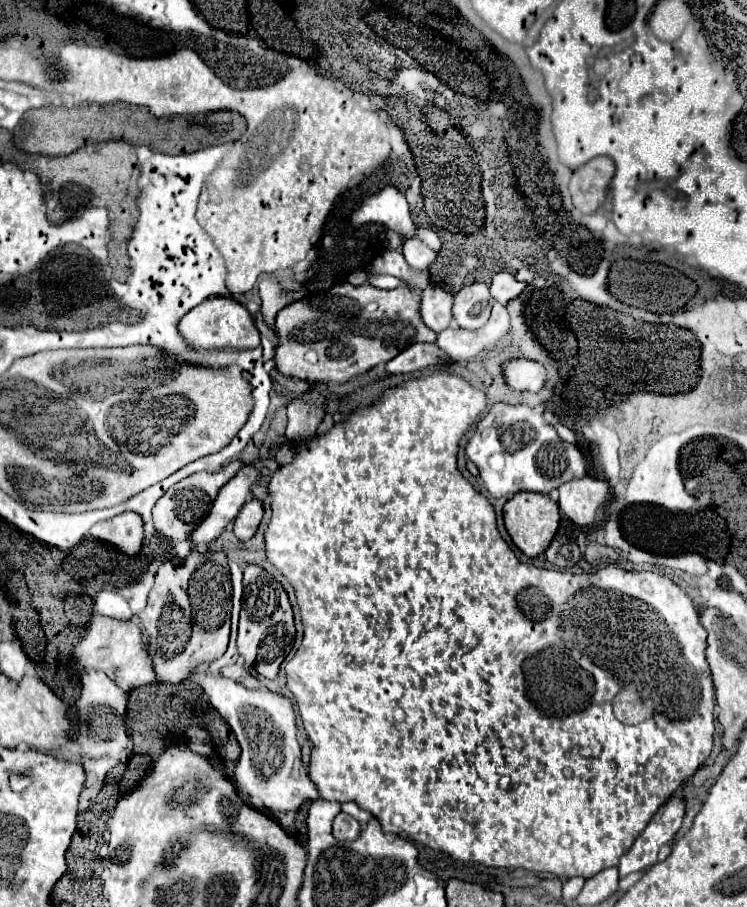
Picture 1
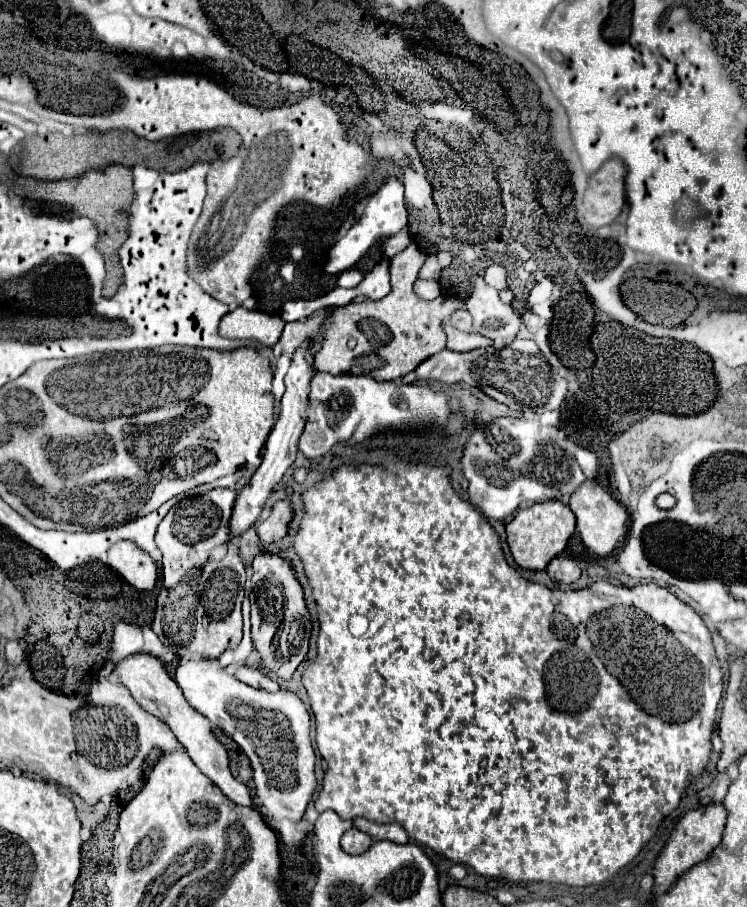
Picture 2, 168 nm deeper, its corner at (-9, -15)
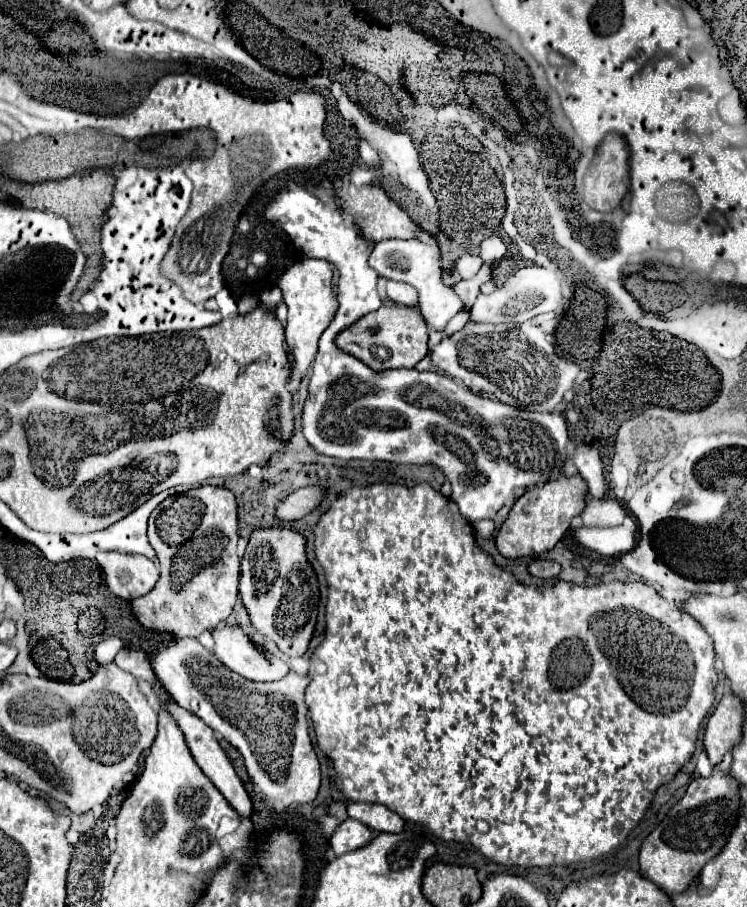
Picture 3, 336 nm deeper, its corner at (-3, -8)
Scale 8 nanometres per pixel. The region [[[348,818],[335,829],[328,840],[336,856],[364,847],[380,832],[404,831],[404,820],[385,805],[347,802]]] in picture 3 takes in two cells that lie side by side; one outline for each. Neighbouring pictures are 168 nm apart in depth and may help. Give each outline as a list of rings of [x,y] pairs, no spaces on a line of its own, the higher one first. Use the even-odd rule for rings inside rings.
[[[347,802],[348,818],[361,821],[374,832],[397,834],[404,831],[404,820],[385,805]]]
[[[353,818],[342,820],[338,826],[328,840],[329,847],[336,856],[364,847],[375,836],[367,825]]]

